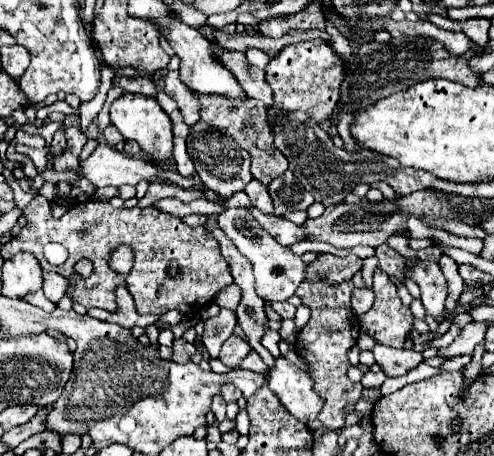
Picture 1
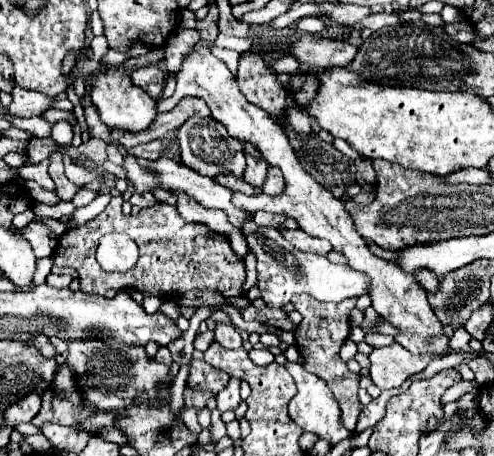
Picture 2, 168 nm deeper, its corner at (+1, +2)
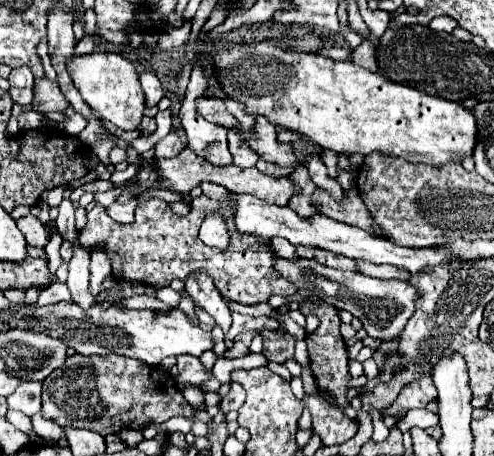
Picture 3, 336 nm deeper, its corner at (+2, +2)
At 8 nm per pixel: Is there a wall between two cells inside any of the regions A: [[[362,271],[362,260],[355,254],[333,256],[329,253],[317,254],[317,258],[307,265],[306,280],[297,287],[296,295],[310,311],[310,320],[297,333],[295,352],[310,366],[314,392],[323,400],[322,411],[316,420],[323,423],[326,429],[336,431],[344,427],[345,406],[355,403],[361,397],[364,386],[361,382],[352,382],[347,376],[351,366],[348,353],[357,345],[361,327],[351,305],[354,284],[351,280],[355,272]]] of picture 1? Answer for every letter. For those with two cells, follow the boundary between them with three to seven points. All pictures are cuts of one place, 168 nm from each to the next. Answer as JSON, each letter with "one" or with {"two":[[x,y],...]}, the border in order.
{"A":"one"}

